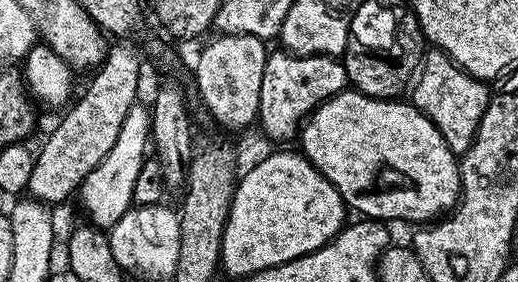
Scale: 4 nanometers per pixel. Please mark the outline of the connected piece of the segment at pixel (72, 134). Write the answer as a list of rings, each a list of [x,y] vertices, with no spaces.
[[[117,45],[108,50],[85,94],[64,110],[65,118],[54,127],[45,146],[36,150],[27,190],[30,198],[54,203],[65,201],[80,190],[85,176],[105,158],[111,147],[115,147],[115,139],[119,139],[123,119],[138,100],[137,72],[140,69],[141,57],[135,46]]]

